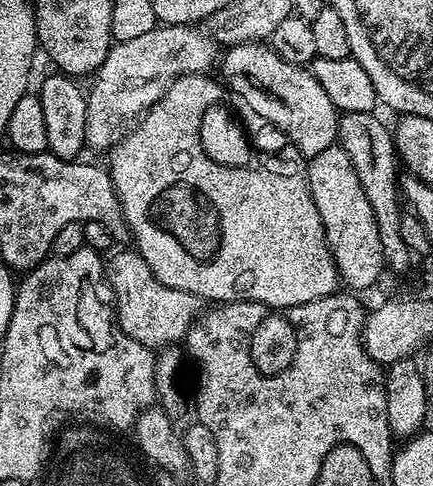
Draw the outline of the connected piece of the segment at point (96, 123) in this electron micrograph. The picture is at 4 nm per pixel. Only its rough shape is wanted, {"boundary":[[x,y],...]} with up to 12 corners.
{"boundary":[[202,27],[112,43],[86,93],[87,148],[106,153],[178,76],[216,67]]}

